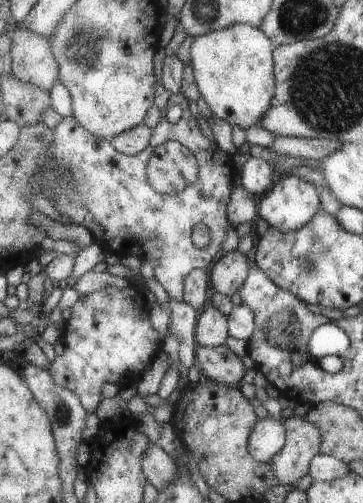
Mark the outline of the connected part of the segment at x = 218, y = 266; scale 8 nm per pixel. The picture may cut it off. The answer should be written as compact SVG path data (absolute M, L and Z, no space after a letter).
M235 249L221 253L219 260L206 271L208 282L215 292L231 297L241 290L243 280L246 280L245 276L248 275L247 270L250 268L247 266L245 254Z

